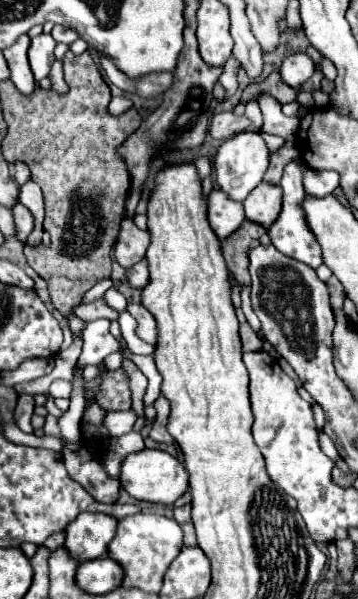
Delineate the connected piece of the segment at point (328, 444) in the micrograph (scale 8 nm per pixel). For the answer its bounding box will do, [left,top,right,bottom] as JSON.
[319,432,341,464]

